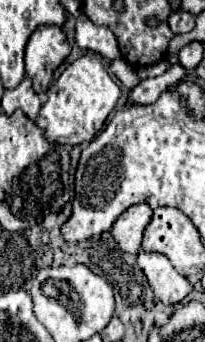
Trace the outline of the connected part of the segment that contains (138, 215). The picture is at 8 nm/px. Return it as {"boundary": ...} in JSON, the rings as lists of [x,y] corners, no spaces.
{"boundary":[[[135,204],[127,208],[113,224],[113,238],[123,252],[137,252],[141,246],[141,236],[153,216],[149,204]]]}

